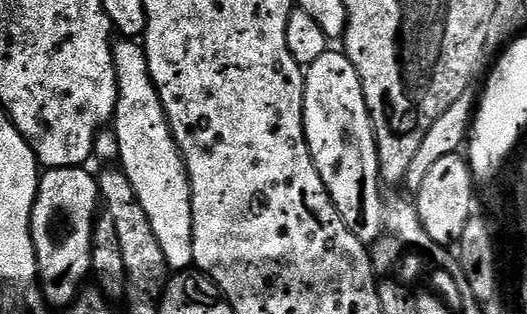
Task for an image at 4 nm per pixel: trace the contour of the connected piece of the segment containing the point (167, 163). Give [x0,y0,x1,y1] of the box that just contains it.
[111,38,194,269]

